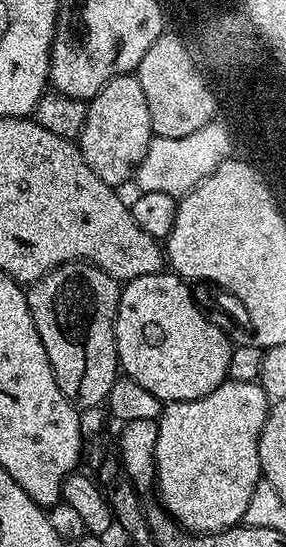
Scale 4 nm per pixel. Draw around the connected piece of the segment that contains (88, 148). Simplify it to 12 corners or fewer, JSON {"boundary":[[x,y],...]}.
{"boundary":[[137,76],[113,77],[76,139],[88,167],[121,187],[150,146]]}

